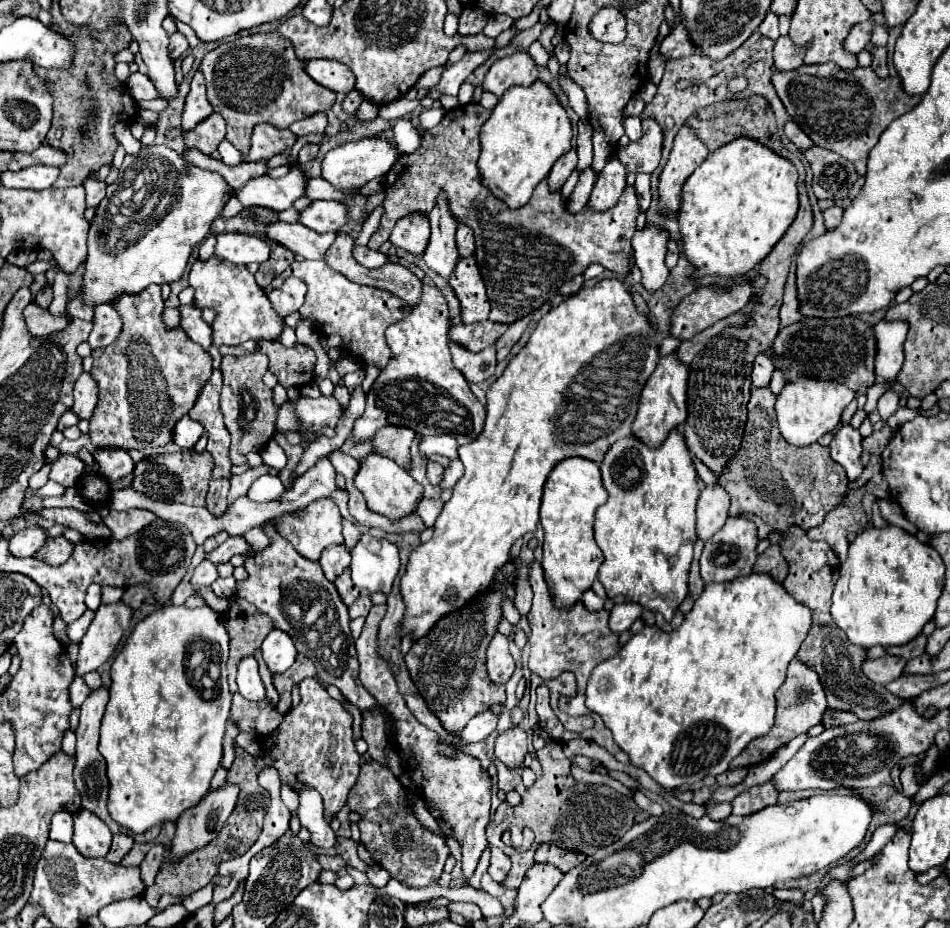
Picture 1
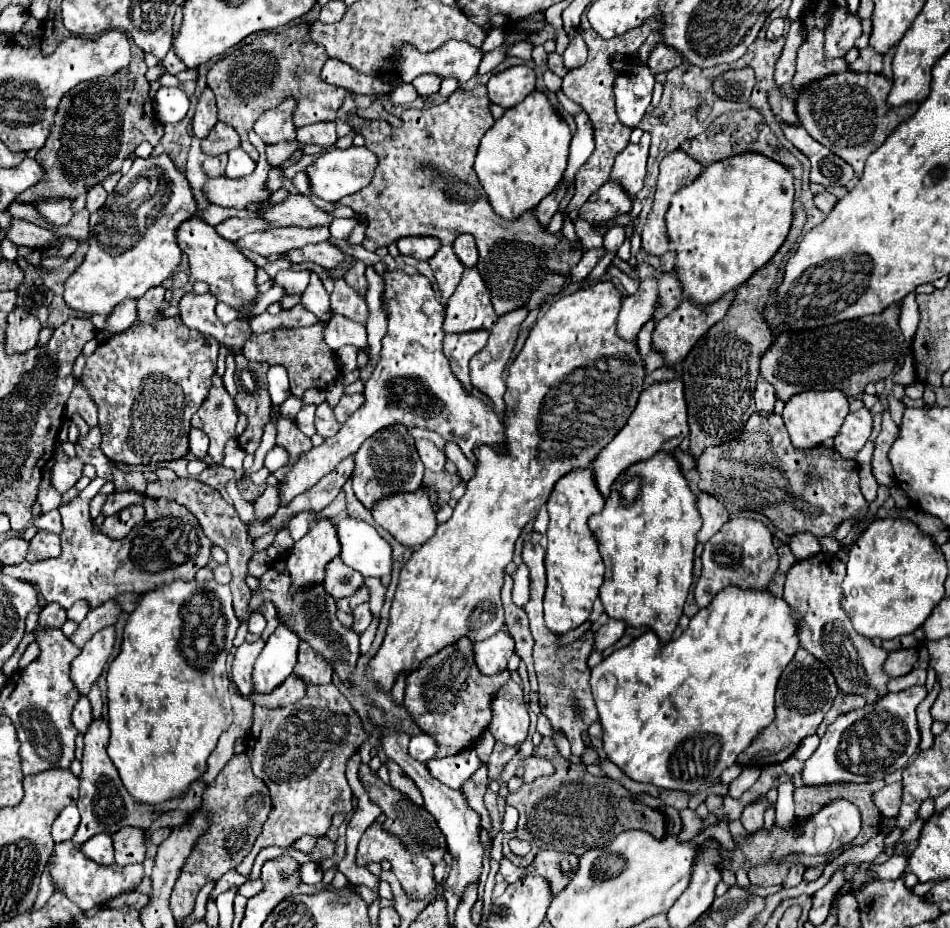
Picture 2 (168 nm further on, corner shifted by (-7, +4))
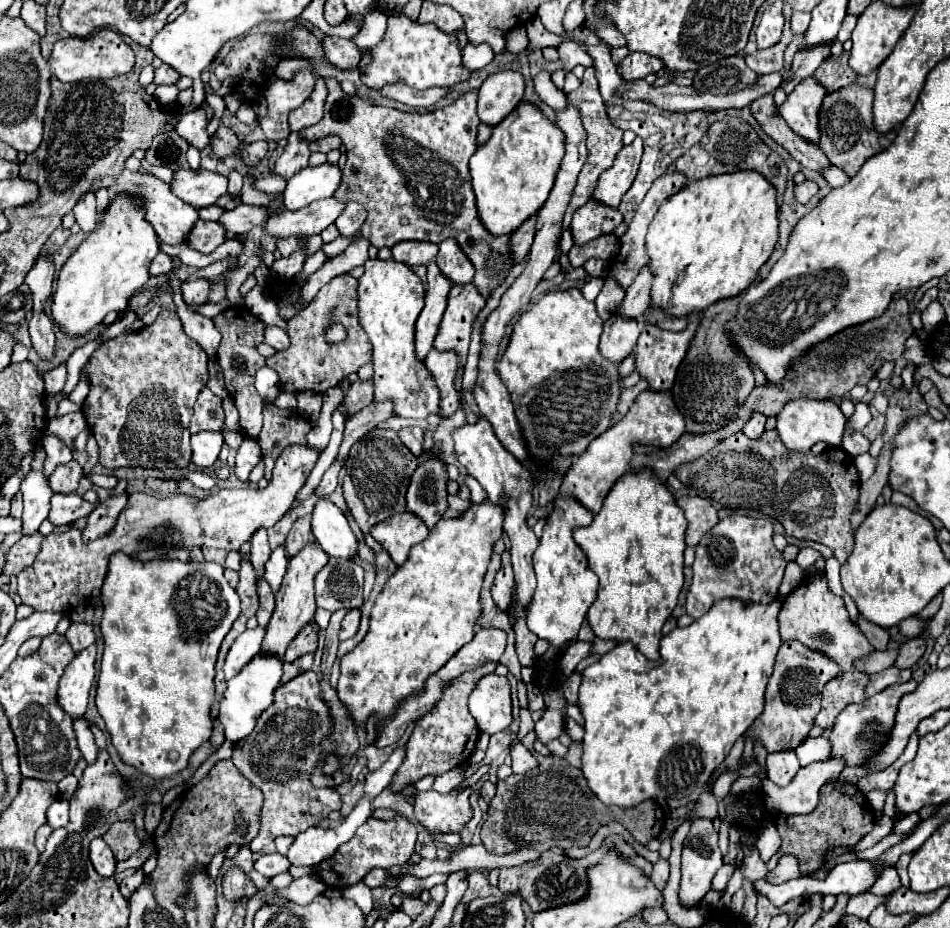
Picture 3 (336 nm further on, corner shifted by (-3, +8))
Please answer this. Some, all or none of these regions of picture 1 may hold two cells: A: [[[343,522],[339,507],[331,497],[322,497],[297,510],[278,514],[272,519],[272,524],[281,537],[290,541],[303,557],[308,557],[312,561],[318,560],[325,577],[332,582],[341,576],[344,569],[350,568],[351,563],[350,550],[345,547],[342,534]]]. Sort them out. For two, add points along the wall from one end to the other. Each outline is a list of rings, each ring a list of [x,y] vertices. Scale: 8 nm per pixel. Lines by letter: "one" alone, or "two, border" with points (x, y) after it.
A: two, border (343, 544), (329, 544), (320, 553), (319, 559)

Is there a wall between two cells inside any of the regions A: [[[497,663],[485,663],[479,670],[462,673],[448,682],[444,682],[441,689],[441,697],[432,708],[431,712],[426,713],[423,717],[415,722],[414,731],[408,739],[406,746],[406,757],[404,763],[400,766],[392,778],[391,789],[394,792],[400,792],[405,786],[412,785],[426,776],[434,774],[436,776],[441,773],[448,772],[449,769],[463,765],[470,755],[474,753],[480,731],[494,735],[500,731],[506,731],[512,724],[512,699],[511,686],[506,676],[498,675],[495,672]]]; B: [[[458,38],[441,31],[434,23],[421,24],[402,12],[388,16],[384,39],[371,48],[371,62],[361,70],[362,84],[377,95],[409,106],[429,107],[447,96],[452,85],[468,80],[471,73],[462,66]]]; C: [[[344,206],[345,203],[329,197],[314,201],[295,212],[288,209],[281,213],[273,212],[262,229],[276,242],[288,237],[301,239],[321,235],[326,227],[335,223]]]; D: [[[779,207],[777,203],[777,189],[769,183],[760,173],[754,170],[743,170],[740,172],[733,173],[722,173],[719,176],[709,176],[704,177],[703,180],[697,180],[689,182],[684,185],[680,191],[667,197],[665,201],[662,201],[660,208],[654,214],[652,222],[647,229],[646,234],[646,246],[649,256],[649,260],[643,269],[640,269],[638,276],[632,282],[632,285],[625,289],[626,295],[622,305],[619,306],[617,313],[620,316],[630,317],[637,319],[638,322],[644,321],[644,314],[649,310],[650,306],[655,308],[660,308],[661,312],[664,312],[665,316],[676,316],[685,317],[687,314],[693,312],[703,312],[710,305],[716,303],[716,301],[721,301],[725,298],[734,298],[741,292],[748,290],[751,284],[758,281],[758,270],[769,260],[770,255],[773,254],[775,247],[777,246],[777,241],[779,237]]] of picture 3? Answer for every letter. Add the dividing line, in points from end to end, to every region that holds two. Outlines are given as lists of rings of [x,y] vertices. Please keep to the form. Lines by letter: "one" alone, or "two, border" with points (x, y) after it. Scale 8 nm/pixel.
A: two, border (495, 672), (482, 676), (475, 683), (467, 699), (468, 711), (480, 730)
B: two, border (448, 88), (446, 86), (435, 86), (418, 90), (397, 80), (384, 84), (376, 91)
C: one
D: two, border (648, 264), (653, 276), (650, 287), (651, 305)

